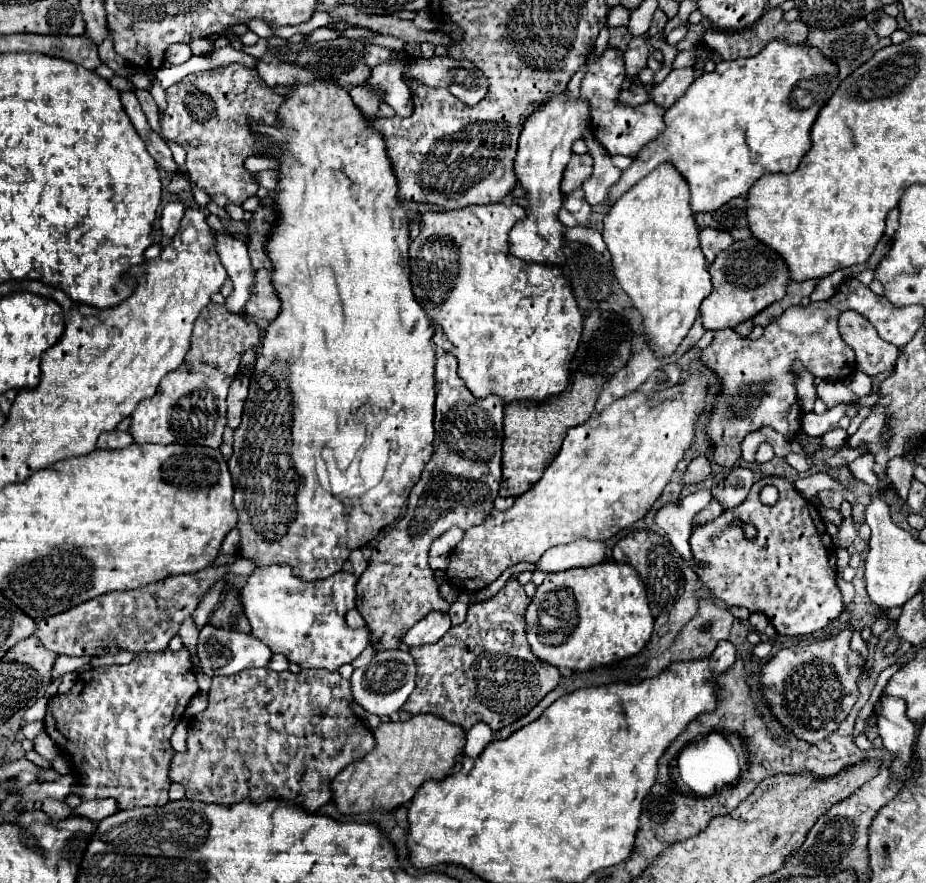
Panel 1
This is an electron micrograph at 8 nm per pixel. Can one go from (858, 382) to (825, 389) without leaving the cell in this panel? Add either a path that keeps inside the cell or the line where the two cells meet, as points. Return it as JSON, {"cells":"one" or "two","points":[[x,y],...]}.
{"cells":"two","points":[[843,380],[843,382],[858,397],[868,396],[872,392]]}

